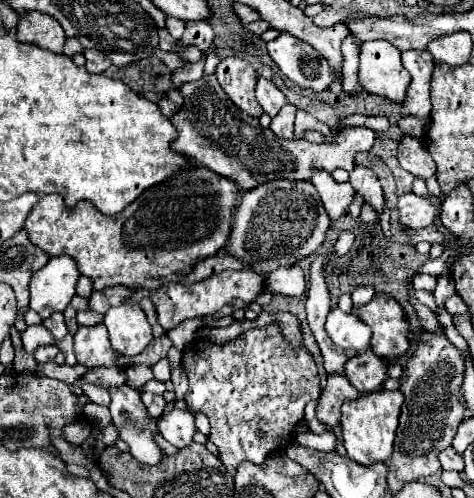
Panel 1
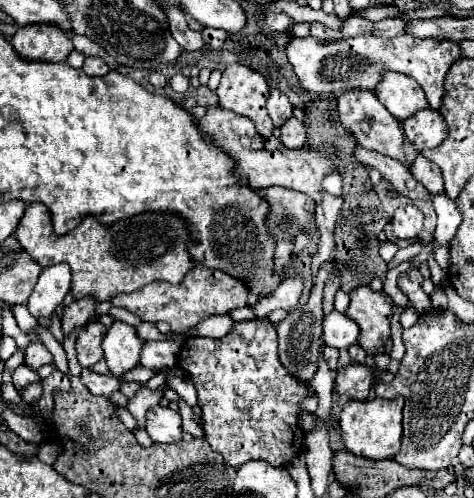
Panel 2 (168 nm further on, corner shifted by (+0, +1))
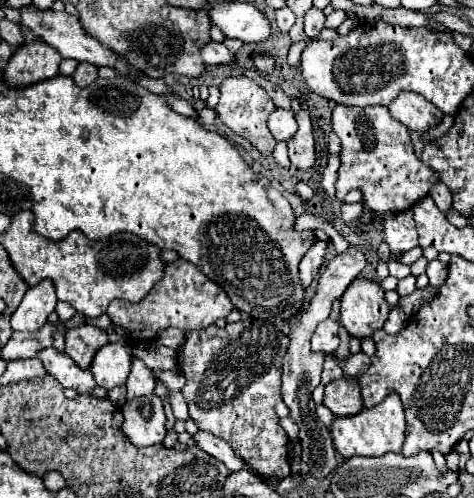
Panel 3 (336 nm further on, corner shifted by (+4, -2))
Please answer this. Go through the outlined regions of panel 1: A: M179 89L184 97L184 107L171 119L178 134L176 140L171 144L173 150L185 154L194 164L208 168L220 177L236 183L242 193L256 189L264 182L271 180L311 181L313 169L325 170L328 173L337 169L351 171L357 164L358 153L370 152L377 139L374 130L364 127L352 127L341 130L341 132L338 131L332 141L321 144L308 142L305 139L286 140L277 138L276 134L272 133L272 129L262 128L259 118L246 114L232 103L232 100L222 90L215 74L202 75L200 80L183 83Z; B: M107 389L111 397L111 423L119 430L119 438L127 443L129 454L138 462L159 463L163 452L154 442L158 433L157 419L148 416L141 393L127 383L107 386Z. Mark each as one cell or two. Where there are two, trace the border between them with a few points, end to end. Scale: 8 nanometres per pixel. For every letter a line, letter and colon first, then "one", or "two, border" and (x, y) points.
A: one
B: one

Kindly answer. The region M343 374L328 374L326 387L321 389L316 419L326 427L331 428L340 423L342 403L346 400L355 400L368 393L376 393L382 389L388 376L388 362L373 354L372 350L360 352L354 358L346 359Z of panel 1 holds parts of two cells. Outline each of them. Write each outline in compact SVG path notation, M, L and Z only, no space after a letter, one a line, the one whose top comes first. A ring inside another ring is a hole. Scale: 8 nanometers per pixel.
M372 350L360 352L346 359L343 375L362 395L376 393L382 389L388 376L388 362L373 354Z
M328 374L326 387L321 389L316 419L326 427L331 428L340 423L342 403L346 400L355 400L362 396L361 392L350 385L343 374Z

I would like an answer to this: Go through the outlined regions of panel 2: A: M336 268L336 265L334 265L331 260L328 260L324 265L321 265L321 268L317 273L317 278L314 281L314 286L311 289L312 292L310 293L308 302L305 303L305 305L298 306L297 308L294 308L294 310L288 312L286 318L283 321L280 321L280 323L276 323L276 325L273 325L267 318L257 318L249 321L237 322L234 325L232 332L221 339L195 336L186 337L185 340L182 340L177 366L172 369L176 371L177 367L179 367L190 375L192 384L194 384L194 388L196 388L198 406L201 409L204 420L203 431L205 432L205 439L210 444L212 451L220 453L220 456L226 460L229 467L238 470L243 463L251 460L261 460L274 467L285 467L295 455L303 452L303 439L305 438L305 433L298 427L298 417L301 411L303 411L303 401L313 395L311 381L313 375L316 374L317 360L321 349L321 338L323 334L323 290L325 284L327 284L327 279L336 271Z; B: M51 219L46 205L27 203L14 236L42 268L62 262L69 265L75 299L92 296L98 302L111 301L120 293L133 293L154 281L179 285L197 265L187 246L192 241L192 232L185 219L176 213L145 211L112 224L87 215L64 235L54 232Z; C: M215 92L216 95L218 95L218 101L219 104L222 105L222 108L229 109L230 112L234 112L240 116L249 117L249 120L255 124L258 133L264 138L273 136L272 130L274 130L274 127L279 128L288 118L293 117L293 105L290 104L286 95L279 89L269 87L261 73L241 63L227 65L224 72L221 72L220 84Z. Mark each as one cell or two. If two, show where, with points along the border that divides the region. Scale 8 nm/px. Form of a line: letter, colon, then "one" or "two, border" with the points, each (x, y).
A: two, border (275, 325), (276, 351), (279, 361), (293, 376), (310, 382)
B: one
C: two, border (271, 88), (268, 91), (264, 106), (269, 119), (275, 126)

